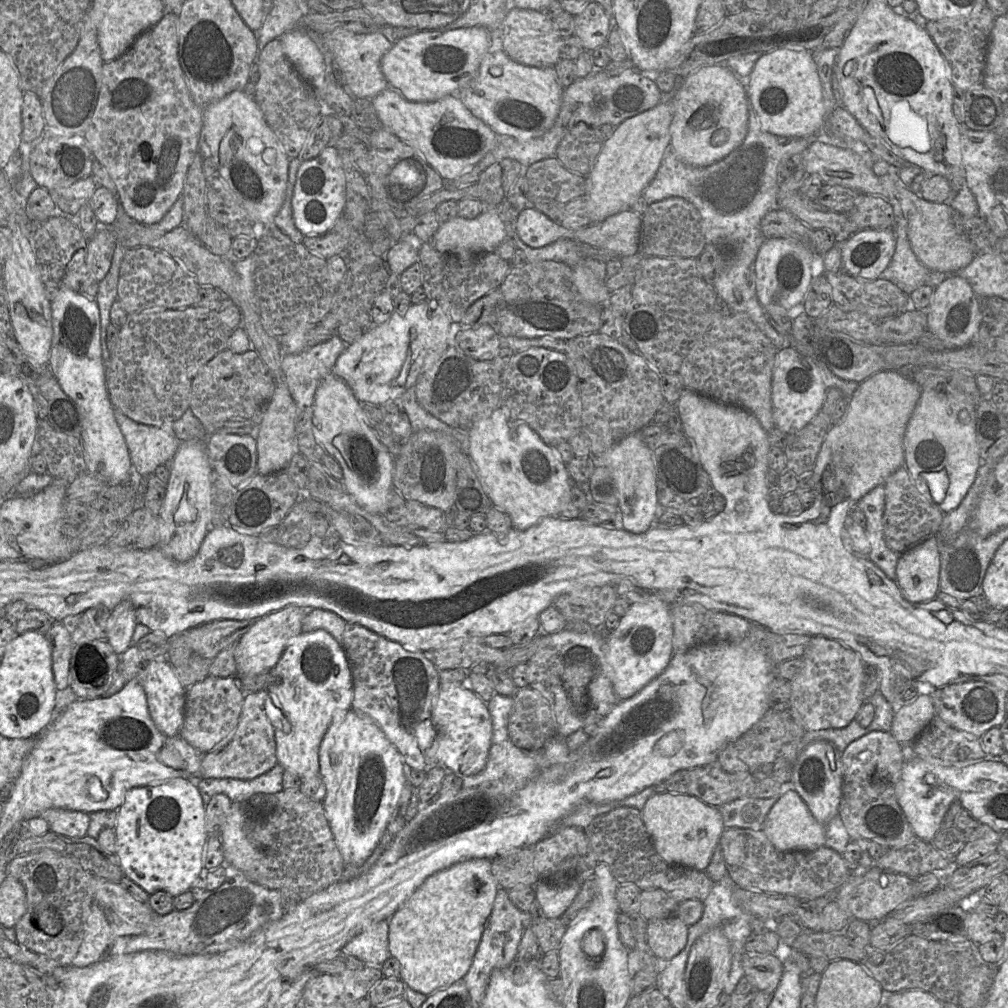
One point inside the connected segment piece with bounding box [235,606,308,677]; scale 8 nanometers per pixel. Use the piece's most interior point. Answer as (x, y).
(259, 648)

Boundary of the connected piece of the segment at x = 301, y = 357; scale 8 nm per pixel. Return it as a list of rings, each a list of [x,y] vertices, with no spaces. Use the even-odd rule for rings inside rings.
[[[334,335],[330,340],[308,346],[297,354],[284,355],[281,369],[299,410],[311,408],[321,382],[330,374],[347,344]]]

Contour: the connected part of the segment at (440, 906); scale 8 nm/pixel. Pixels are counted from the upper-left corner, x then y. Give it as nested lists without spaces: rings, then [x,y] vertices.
[[[474,858],[468,859],[459,863],[456,863],[444,870],[441,870],[431,876],[429,876],[403,903],[402,905],[391,915],[388,920],[388,949],[391,957],[395,958],[401,967],[400,978],[405,985],[413,990],[423,993],[424,995],[430,995],[437,990],[449,987],[450,985],[461,981],[469,970],[477,946],[480,942],[483,930],[487,924],[497,890],[499,889],[495,877],[491,872],[491,859],[487,858]]]

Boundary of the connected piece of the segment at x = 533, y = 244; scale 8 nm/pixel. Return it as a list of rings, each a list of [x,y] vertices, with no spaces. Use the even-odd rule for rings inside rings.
[[[533,208],[525,209],[519,214],[516,229],[521,241],[531,248],[542,248],[558,239],[574,241],[572,231]]]

